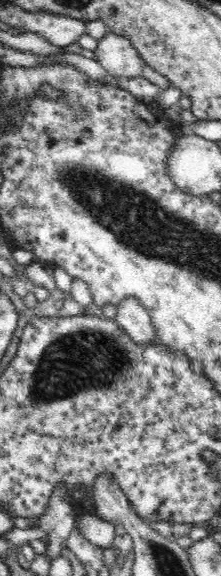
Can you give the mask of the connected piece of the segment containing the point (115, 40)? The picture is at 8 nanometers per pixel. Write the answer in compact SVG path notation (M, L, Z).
M110 32L97 40L97 48L92 54L92 58L112 77L124 79L141 77L146 66L128 38Z

